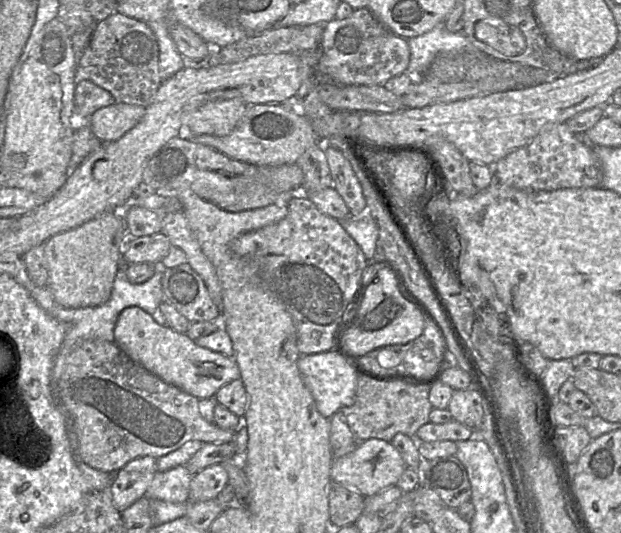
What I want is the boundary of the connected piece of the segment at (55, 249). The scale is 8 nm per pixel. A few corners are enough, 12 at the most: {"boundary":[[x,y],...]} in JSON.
{"boundary":[[115,210],[44,244],[66,308],[107,302],[126,225]]}

